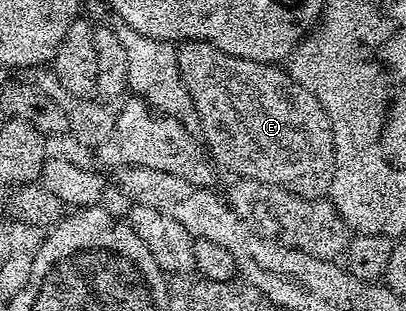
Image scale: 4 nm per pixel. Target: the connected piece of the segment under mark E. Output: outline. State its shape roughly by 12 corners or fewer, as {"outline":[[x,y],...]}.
{"outline":[[176,60],[217,168],[322,199],[330,117],[283,66]]}

